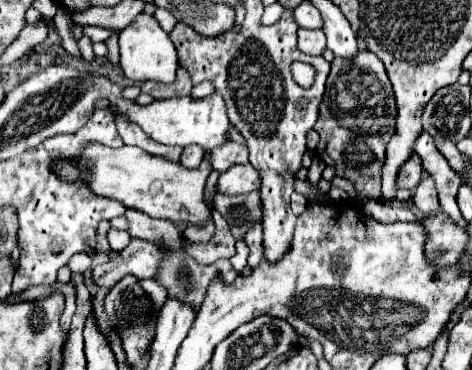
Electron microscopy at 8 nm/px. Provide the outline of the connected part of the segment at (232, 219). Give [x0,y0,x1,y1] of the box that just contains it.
[214,190,262,240]

